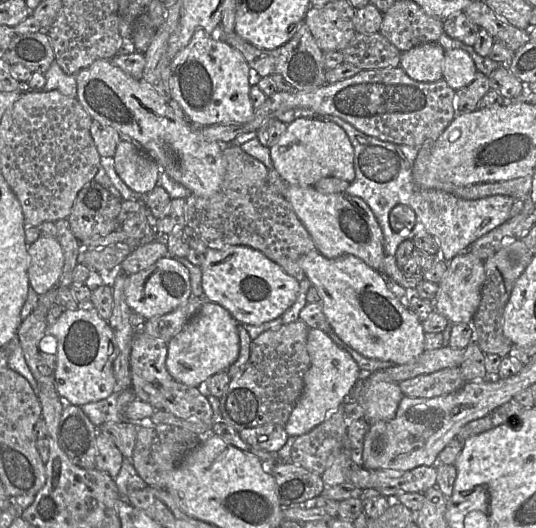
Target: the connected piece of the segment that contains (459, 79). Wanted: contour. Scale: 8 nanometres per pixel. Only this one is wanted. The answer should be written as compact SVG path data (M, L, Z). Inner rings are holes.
M462 49L445 51L443 79L457 91L469 85L476 76L477 68L472 57Z

